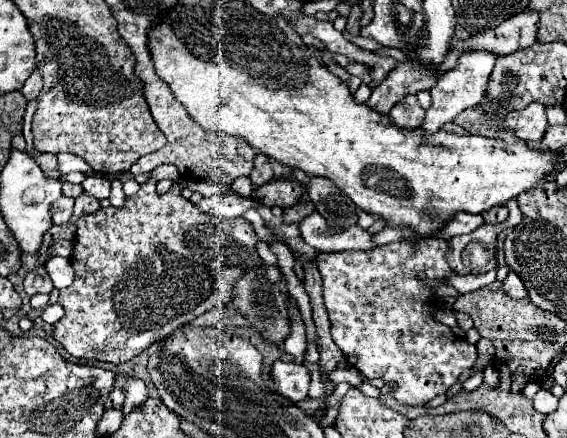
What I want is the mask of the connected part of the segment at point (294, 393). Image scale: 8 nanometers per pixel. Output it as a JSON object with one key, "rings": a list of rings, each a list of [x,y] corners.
{"rings":[[[274,361],[270,379],[276,385],[276,389],[290,399],[292,403],[304,401],[308,397],[308,385],[310,385],[310,371],[306,365],[298,363],[284,363],[284,361]]]}

